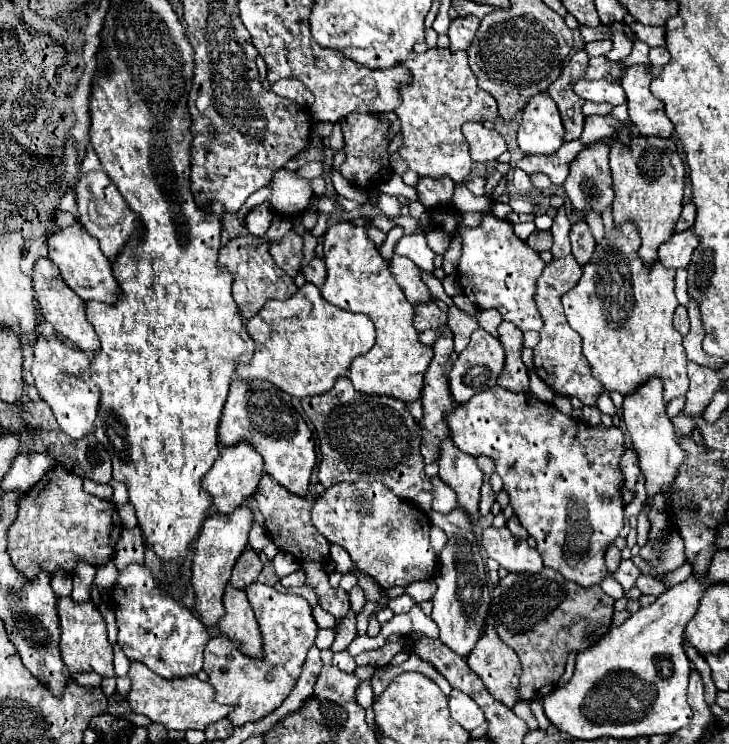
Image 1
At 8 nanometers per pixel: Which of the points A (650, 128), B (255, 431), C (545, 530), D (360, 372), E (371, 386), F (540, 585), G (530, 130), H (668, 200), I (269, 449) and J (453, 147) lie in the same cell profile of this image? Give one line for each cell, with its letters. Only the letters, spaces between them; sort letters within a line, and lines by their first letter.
A
B I
C
D E
F
G
H
J

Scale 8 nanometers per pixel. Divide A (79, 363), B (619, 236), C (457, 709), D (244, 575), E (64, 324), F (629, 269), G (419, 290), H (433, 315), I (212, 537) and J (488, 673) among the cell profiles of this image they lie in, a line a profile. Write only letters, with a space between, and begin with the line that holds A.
A
B F
C
D
E
G
H
I
J

